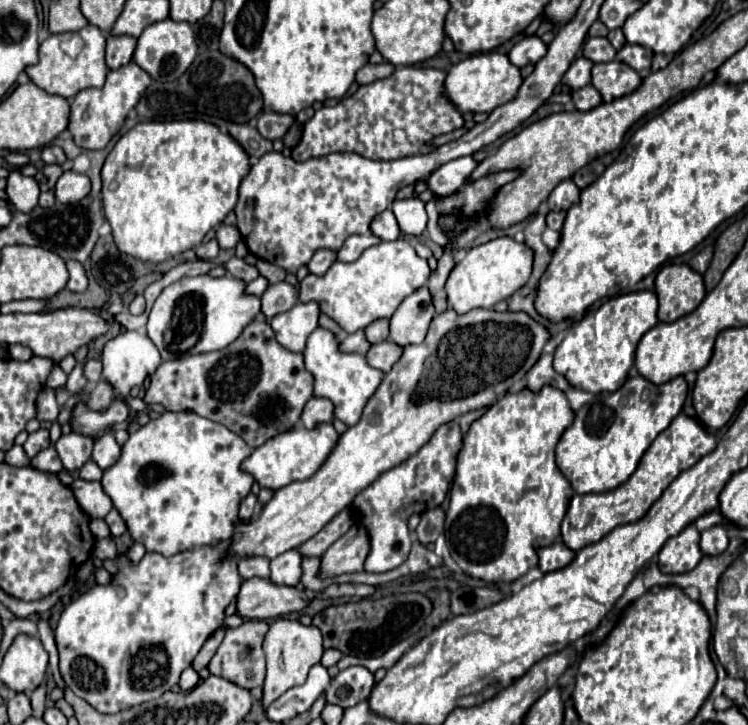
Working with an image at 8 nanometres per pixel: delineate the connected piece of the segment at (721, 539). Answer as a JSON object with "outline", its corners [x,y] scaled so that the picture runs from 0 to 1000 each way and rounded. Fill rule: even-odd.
{"outline":[[[953,726],[937,734],[937,759],[945,767],[961,767],[972,759],[975,739],[967,726]]]}

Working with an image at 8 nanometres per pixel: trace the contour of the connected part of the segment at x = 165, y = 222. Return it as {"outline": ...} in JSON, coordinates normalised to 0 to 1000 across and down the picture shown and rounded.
{"outline":[[[229,166],[229,168],[186,168],[183,174],[178,174],[170,185],[164,185],[159,190],[159,196],[154,199],[154,204],[146,210],[138,234],[135,234],[135,246],[138,246],[138,284],[140,284],[140,301],[146,303],[148,314],[151,314],[151,328],[154,337],[162,348],[186,356],[191,361],[218,361],[229,353],[237,353],[253,342],[261,342],[269,337],[271,326],[279,317],[293,314],[293,309],[298,306],[298,301],[314,287],[317,281],[317,259],[322,254],[322,248],[333,240],[333,215],[328,215],[328,210],[322,210],[322,199],[317,199],[317,193],[311,193],[311,188],[298,185],[287,171],[271,168],[271,166]]]}

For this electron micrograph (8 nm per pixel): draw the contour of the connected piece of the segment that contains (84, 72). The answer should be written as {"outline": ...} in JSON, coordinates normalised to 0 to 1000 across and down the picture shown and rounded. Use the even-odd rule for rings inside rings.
{"outline":[[[116,36],[108,44],[103,44],[111,52],[114,66],[98,80],[92,74],[84,72],[82,58],[87,55],[87,47],[68,47],[55,63],[52,63],[52,86],[39,91],[33,99],[39,102],[39,108],[57,121],[66,130],[76,130],[84,135],[98,135],[106,124],[114,121],[135,121],[135,116],[140,116],[140,105],[146,99],[143,88],[140,88],[140,50],[130,36]]]}

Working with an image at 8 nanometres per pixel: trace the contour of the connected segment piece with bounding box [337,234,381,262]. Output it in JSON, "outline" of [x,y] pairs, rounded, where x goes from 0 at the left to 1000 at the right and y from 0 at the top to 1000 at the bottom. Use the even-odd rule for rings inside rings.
{"outline":[[[485,323],[485,326],[467,326],[461,337],[451,345],[451,359],[453,361],[472,361],[477,359],[491,342],[504,339],[509,331],[499,323]]]}

